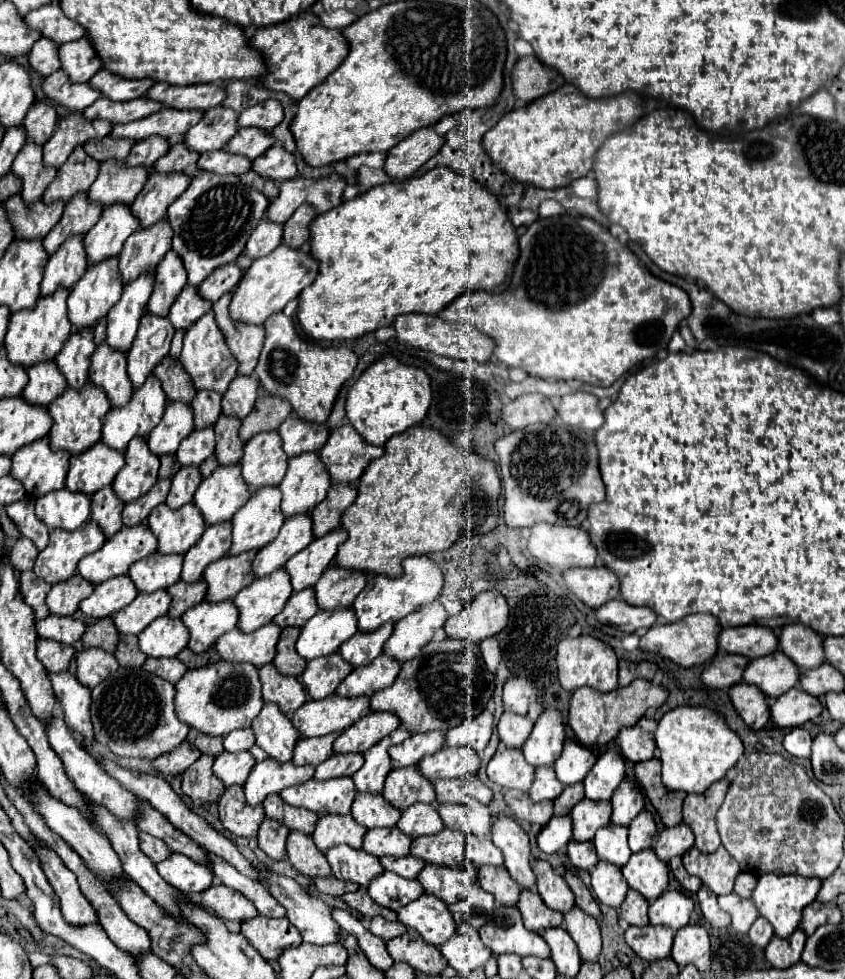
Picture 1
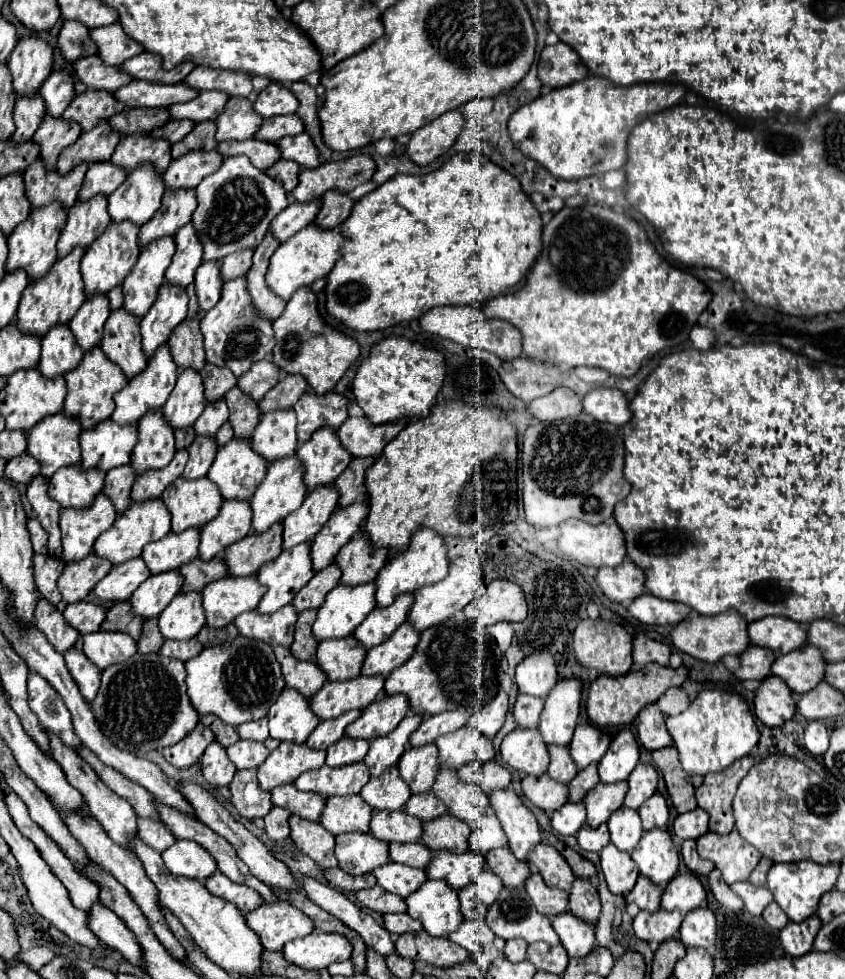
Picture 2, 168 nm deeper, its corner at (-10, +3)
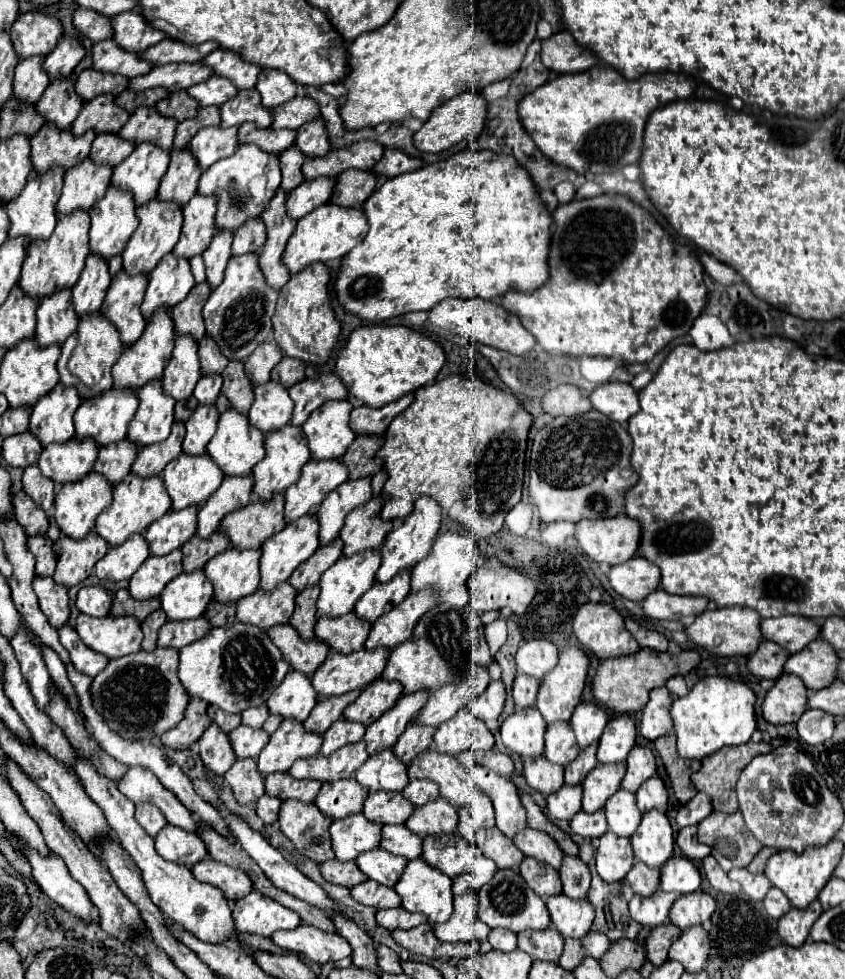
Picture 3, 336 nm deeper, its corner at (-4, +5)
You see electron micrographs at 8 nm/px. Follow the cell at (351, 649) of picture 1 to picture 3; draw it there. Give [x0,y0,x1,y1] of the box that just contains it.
[354,570,410,624]

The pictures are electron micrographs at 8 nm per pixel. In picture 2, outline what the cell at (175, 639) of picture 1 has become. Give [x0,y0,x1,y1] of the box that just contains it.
[158,594,204,640]

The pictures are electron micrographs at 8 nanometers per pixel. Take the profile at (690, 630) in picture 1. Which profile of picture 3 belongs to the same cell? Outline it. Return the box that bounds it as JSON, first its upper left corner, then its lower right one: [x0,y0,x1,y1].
[686,606,762,656]

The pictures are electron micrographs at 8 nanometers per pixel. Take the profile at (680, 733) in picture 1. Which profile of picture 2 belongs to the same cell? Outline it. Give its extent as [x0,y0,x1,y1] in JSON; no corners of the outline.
[666,690,760,776]

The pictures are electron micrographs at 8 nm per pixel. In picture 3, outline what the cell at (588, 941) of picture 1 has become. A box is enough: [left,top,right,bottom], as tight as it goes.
[560,856,590,900]

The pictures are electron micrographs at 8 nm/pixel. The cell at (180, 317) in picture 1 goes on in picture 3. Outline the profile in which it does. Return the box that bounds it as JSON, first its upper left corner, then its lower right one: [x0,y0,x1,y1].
[202,232,234,288]

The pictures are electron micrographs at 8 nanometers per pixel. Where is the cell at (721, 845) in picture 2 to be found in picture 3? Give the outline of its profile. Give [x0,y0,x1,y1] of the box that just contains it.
[698,812,762,872]

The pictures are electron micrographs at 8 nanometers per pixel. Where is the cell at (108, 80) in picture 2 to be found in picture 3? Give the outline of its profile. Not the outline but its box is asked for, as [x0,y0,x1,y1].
[92,38,152,78]

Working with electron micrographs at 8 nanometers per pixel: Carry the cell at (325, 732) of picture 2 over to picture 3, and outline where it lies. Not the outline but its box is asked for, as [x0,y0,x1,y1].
[304,688,360,734]

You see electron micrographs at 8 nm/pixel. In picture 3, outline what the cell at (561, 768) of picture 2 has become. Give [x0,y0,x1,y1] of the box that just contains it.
[544,722,580,766]

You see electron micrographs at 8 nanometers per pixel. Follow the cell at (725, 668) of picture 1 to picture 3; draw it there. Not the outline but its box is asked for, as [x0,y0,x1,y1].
[748,640,790,678]

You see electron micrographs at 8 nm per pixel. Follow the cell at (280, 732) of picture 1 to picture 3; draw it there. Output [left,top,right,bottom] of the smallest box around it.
[268,670,318,722]

